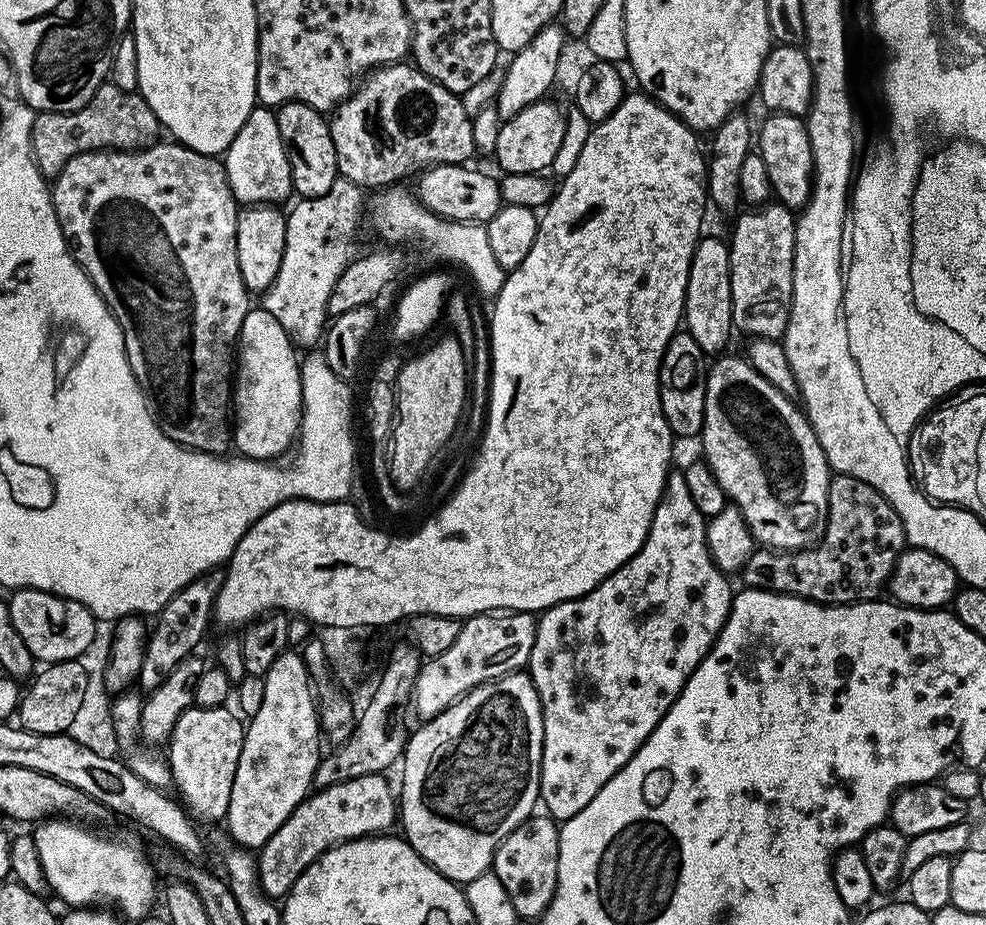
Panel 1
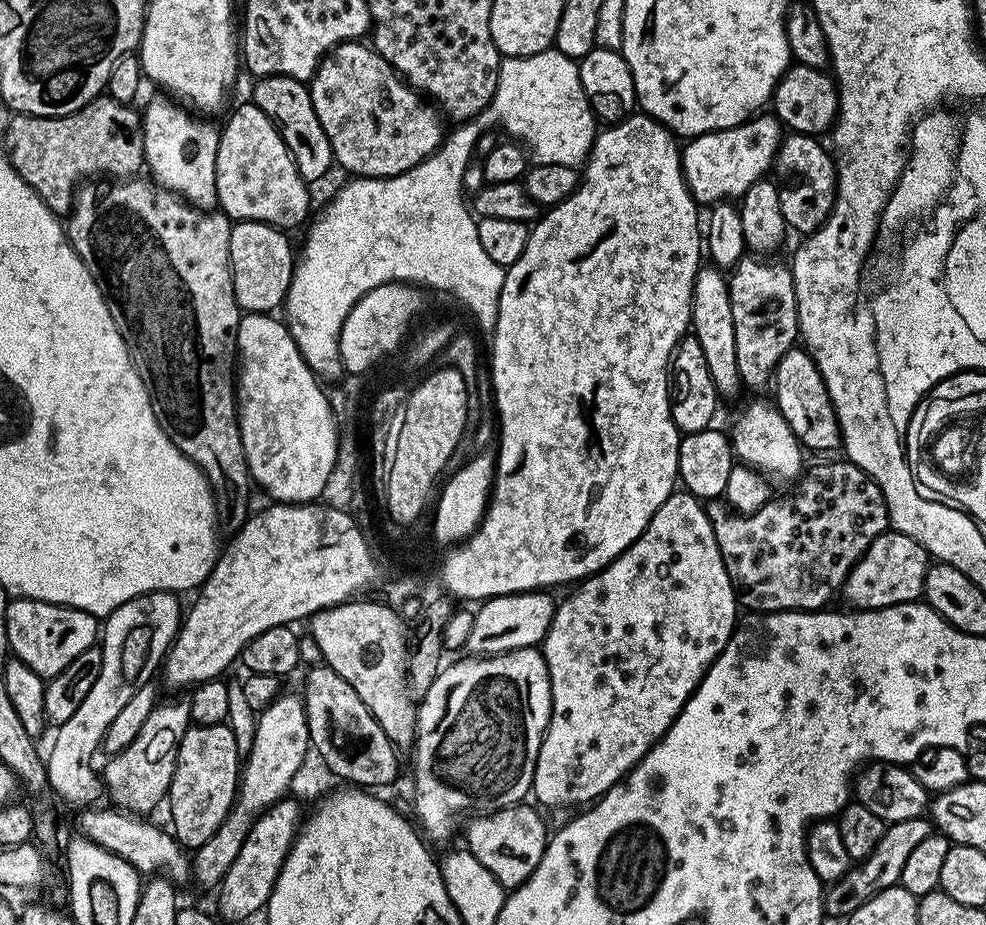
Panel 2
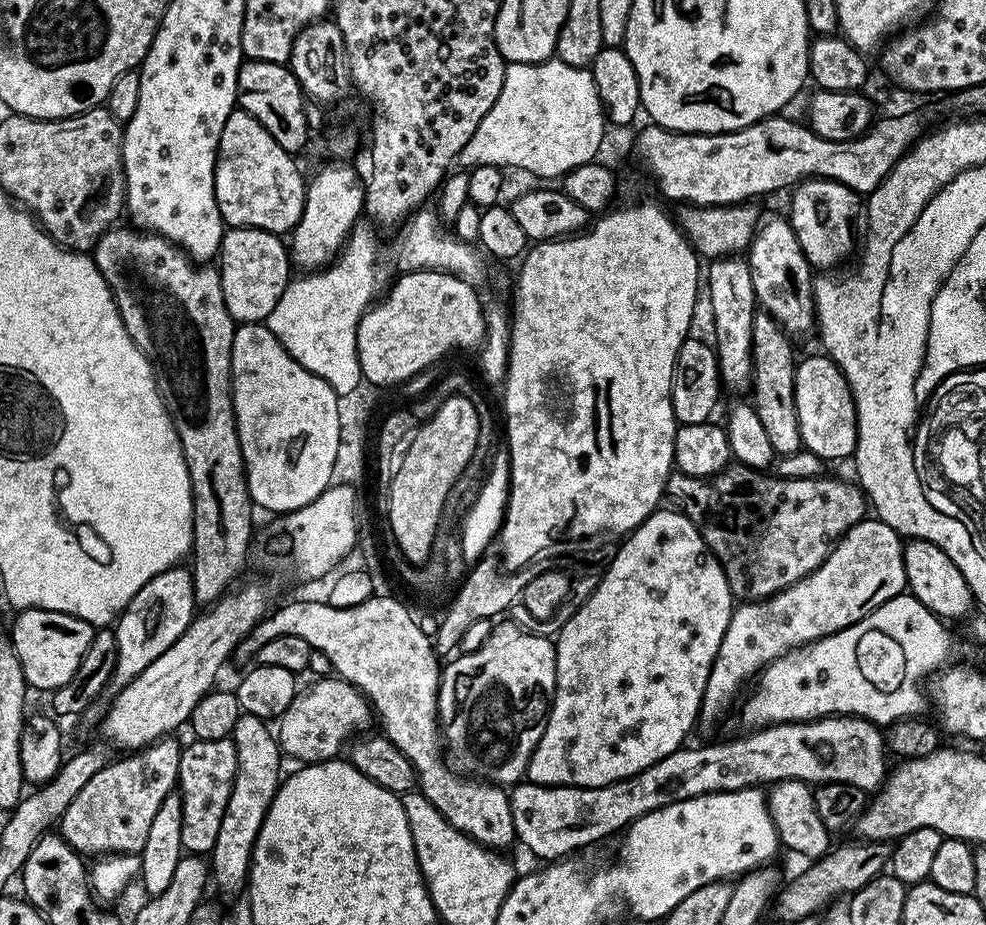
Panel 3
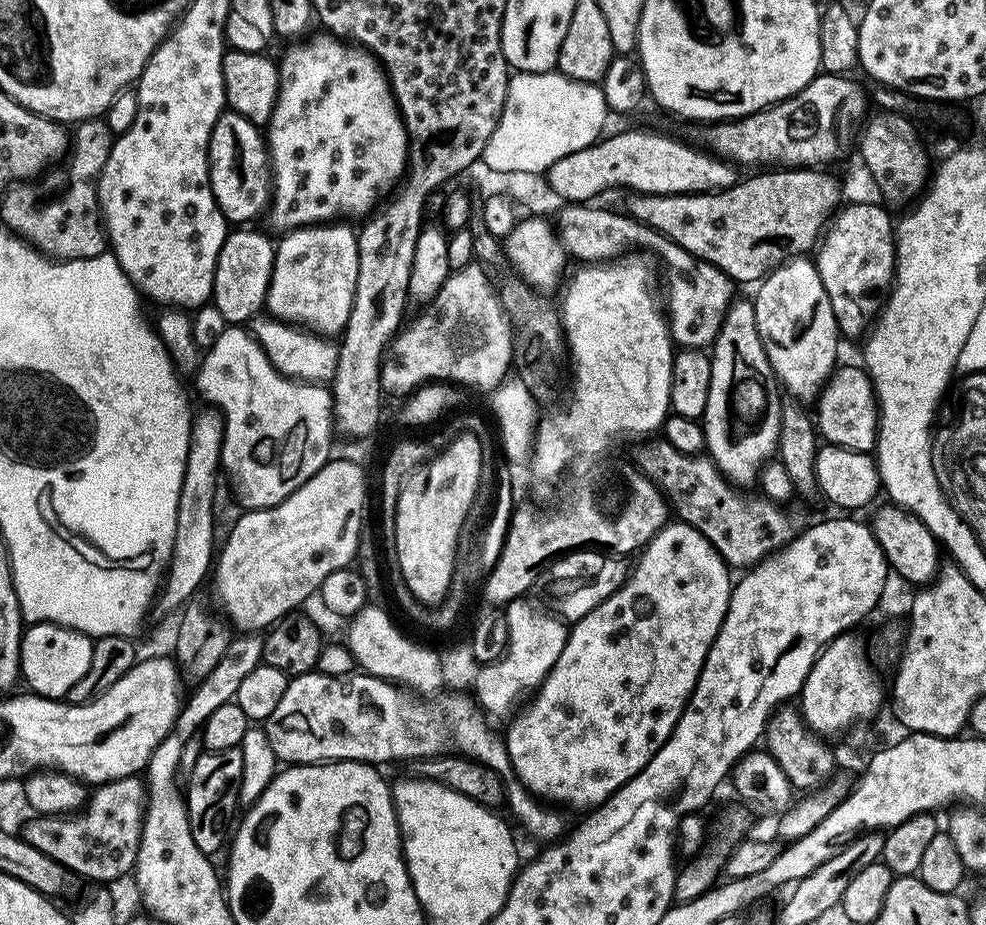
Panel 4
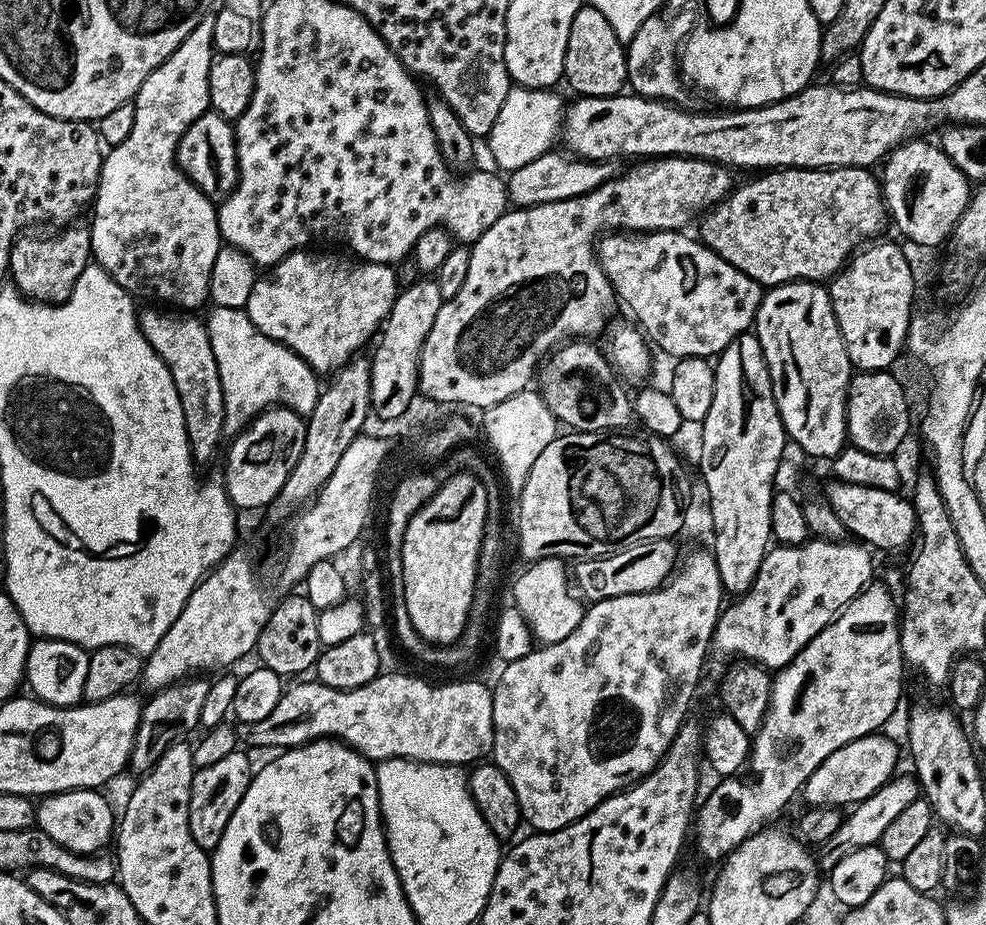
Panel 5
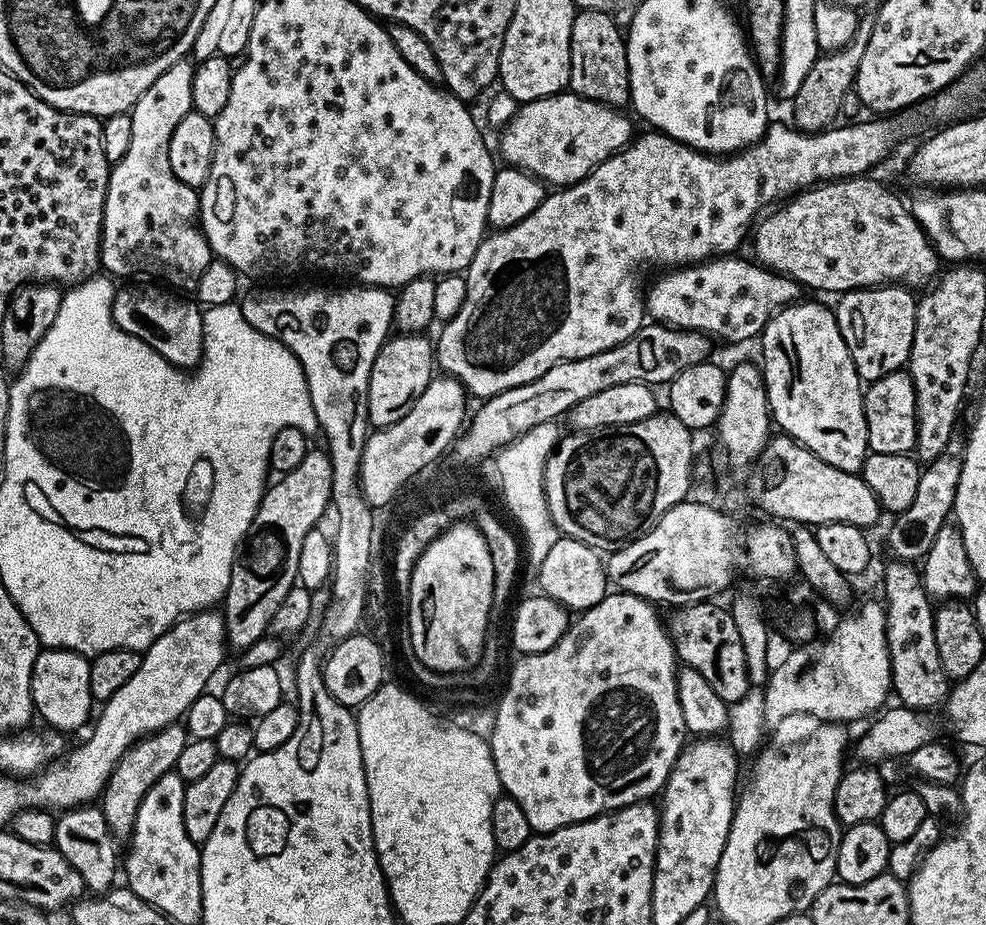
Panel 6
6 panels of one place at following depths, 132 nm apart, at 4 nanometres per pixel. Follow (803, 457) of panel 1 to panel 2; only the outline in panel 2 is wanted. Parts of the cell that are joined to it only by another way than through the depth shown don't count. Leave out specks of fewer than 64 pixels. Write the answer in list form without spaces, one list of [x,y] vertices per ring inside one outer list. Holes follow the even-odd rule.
[[[752,398],[752,401],[736,416],[736,421],[730,427],[730,439],[735,459],[741,464],[749,464],[755,472],[761,472],[773,485],[791,485],[799,481],[805,471],[805,449],[800,439],[786,426],[786,418],[778,411],[775,403],[768,404],[764,398]]]

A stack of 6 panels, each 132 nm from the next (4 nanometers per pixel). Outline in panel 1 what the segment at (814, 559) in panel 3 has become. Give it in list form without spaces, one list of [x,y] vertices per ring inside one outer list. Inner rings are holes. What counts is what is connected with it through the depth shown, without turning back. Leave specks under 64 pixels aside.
[[[833,475],[828,481],[828,525],[824,531],[824,539],[819,544],[802,548],[796,551],[792,550],[756,550],[752,556],[745,562],[742,569],[743,583],[749,588],[761,588],[762,590],[770,590],[771,592],[781,592],[787,596],[797,596],[803,600],[813,600],[815,604],[861,604],[863,600],[874,600],[881,595],[880,592],[885,591],[886,585],[889,583],[892,575],[892,568],[896,564],[901,552],[906,547],[906,537],[904,527],[898,518],[898,514],[894,510],[894,506],[890,506],[888,499],[878,490],[874,490],[874,486],[870,486],[866,482],[862,482],[853,476]]]

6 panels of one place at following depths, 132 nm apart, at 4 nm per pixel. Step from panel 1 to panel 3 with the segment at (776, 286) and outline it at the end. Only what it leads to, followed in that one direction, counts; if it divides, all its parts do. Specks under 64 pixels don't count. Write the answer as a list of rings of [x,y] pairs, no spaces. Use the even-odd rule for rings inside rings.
[[[757,311],[753,318],[753,342],[752,342],[752,375],[750,389],[750,403],[758,414],[758,419],[762,421],[762,426],[766,434],[770,437],[770,446],[774,446],[777,457],[789,456],[801,451],[802,434],[798,430],[798,410],[794,406],[794,374],[796,373],[797,357],[792,357],[792,344],[789,333],[781,328],[775,318],[769,316],[767,312]]]

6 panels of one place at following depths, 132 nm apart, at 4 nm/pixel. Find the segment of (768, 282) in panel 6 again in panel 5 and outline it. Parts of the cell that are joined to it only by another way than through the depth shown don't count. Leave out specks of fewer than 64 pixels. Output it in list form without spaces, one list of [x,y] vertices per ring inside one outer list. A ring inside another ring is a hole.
[[[617,230],[607,233],[601,236],[598,241],[600,265],[608,281],[612,283],[612,289],[616,291],[617,301],[619,301],[623,307],[625,304],[625,306],[632,311],[633,318],[631,317],[631,319],[639,325],[645,337],[647,337],[655,347],[657,344],[666,355],[672,356],[671,358],[683,358],[686,356],[716,358],[730,346],[736,336],[747,333],[749,329],[755,325],[758,306],[760,305],[760,297],[762,295],[762,285],[758,282],[754,282],[754,278],[742,274],[742,270],[730,266],[730,262],[726,262],[721,256],[714,254],[714,250],[710,250],[704,243],[697,239],[695,235],[692,235],[693,237],[684,235],[688,234],[680,230],[675,232],[629,232],[627,230]]]

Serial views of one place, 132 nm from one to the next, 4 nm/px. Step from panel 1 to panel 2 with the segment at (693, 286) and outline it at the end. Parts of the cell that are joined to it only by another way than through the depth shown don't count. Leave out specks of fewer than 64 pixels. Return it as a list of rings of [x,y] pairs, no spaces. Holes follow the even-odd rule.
[[[715,266],[701,267],[696,275],[692,291],[692,323],[691,335],[698,338],[702,346],[702,355],[706,357],[706,367],[710,370],[710,378],[714,378],[714,386],[721,397],[728,400],[742,392],[740,375],[738,374],[738,346],[734,343],[734,314],[730,310],[730,294],[728,293],[728,276]]]

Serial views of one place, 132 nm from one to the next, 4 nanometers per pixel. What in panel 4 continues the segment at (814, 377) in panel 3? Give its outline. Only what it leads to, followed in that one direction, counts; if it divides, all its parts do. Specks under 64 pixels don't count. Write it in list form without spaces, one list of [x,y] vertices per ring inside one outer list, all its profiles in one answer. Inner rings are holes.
[[[837,367],[828,377],[824,387],[820,389],[816,402],[814,423],[819,435],[827,443],[859,452],[871,453],[875,449],[876,433],[880,426],[878,393],[873,390],[872,377],[863,367]]]

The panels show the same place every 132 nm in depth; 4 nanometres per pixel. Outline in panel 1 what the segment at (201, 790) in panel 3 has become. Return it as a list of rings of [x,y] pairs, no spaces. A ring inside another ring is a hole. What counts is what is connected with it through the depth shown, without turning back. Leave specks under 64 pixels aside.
[[[195,706],[188,708],[184,711],[182,716],[178,718],[178,722],[174,726],[174,730],[172,731],[172,737],[168,739],[168,743],[166,745],[166,759],[168,761],[168,765],[170,766],[170,770],[172,771],[172,784],[174,788],[177,788],[180,793],[178,793],[179,799],[182,801],[185,809],[197,821],[200,820],[220,820],[223,821],[228,814],[228,807],[230,806],[230,789],[234,787],[234,770],[238,770],[238,754],[242,754],[242,742],[244,741],[244,729],[245,725],[240,724],[241,717],[237,715],[235,711],[231,712],[231,707],[225,706],[222,708],[197,708]]]

